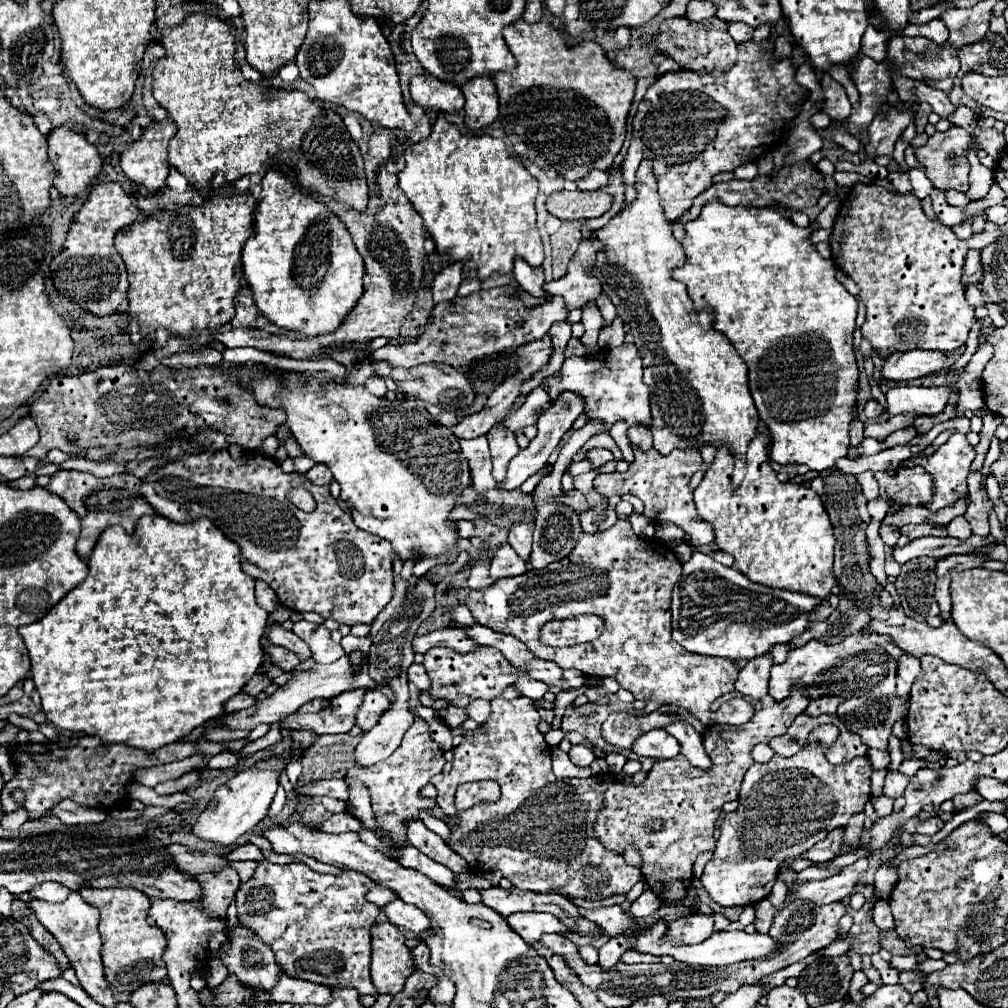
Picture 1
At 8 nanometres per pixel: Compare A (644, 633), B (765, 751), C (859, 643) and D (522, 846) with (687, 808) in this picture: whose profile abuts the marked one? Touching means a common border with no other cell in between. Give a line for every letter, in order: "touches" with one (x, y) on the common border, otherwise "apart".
A: touches (727, 701)
B: touches (754, 747)
C: touches (788, 695)
D: touches (594, 833)

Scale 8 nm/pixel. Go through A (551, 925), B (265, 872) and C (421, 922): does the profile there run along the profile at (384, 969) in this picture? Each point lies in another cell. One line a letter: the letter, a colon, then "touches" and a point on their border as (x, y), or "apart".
A: apart
B: touches (370, 960)
C: touches (396, 926)

